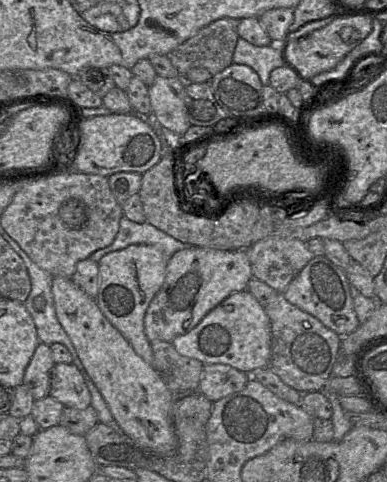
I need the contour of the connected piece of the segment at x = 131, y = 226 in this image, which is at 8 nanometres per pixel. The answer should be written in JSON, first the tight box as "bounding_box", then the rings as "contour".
{"bounding_box":[89,215,193,263],"contour":[[[123,215],[120,219],[119,230],[113,243],[93,252],[89,258],[98,263],[103,256],[110,252],[122,250],[130,245],[137,244],[151,245],[159,248],[168,257],[171,257],[180,250],[193,247],[176,240],[147,222],[143,224],[135,223]]]}

